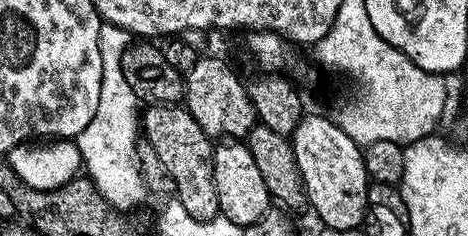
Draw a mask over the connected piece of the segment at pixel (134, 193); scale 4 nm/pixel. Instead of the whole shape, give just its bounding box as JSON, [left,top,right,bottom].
[76,22,148,211]

